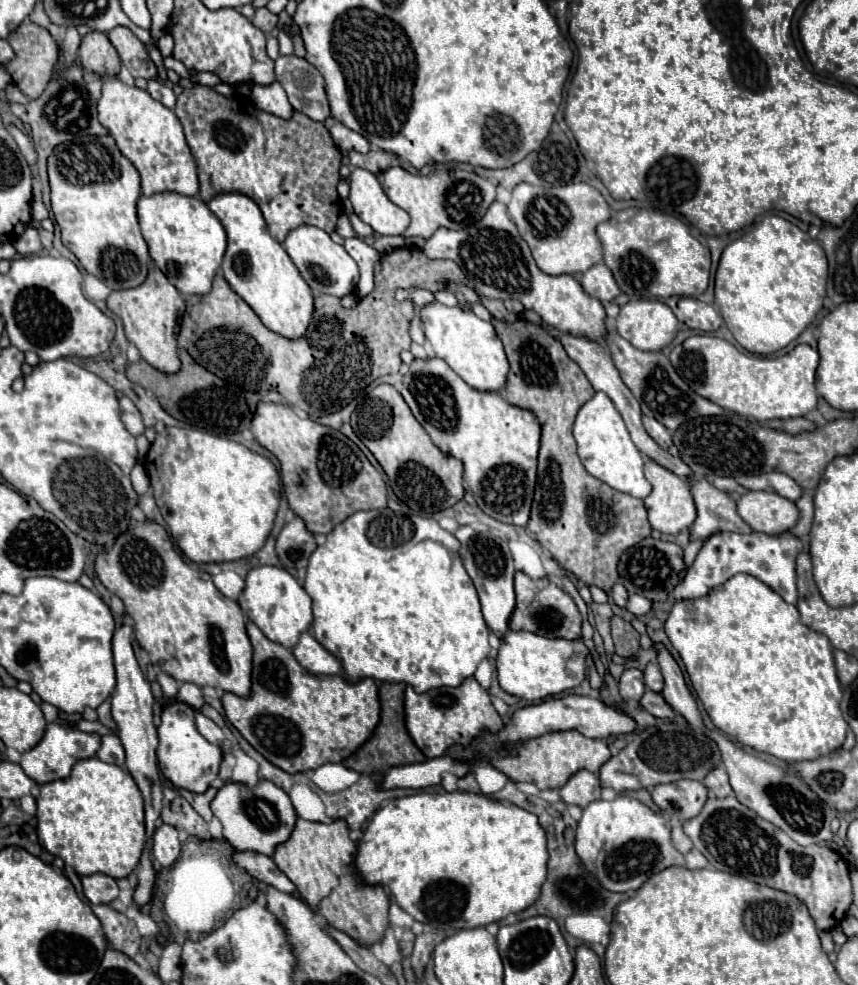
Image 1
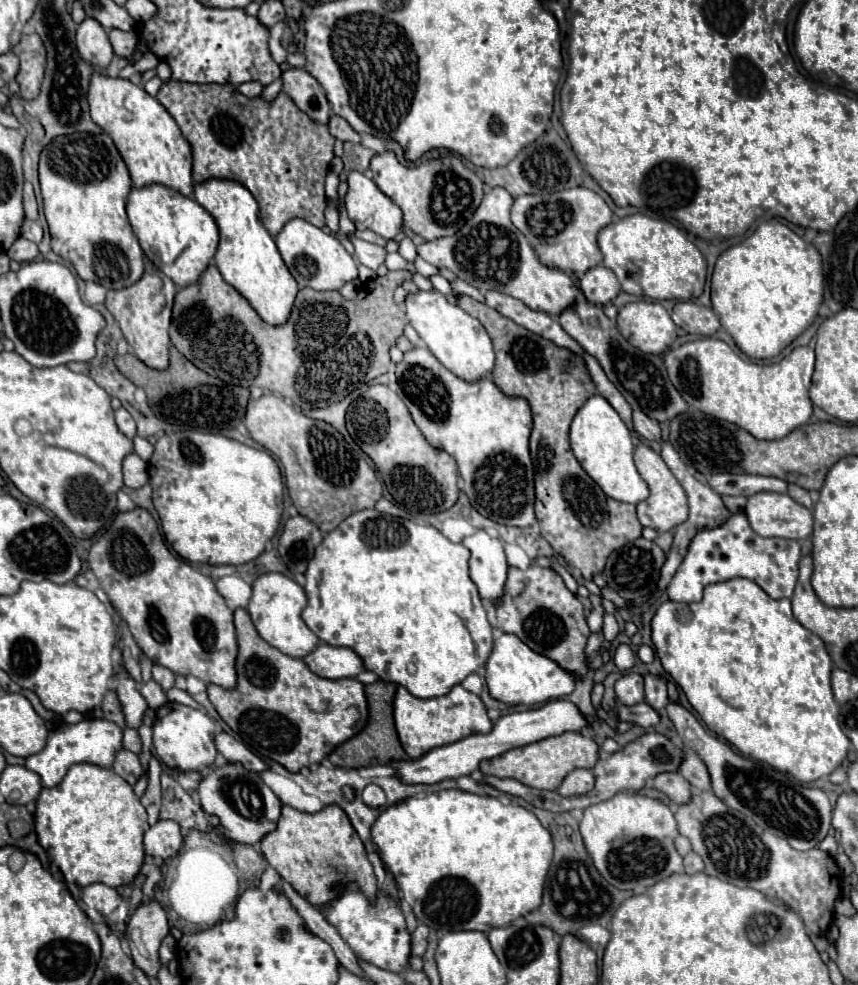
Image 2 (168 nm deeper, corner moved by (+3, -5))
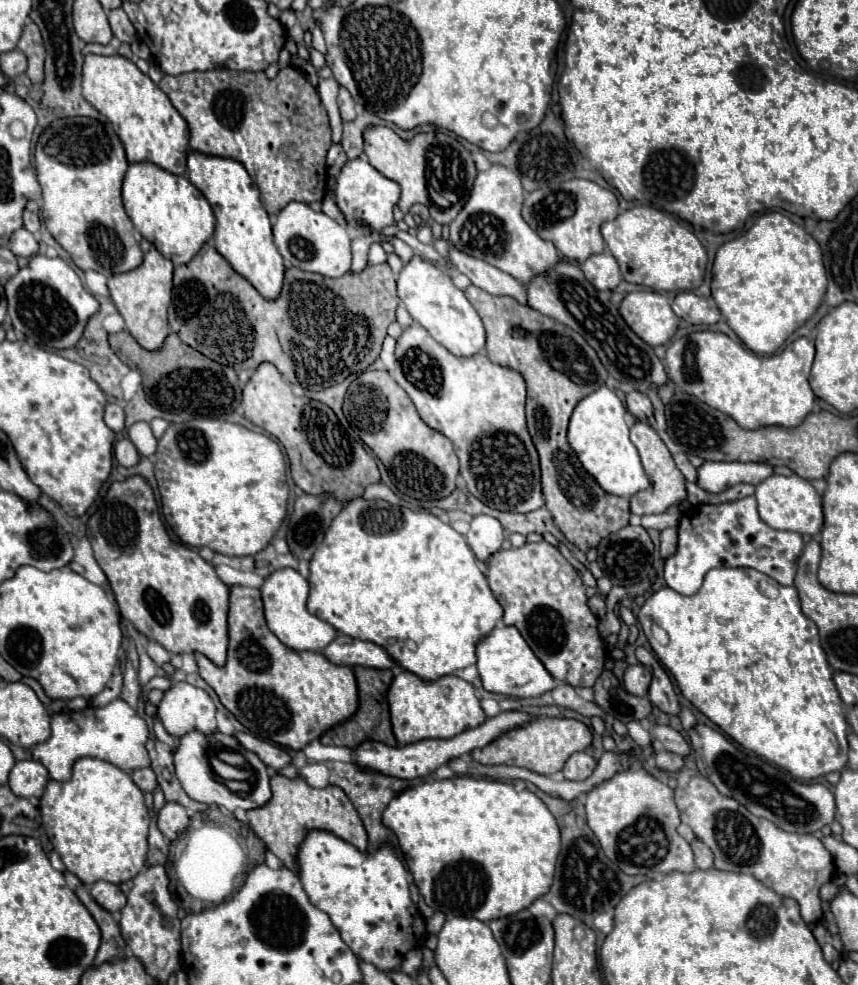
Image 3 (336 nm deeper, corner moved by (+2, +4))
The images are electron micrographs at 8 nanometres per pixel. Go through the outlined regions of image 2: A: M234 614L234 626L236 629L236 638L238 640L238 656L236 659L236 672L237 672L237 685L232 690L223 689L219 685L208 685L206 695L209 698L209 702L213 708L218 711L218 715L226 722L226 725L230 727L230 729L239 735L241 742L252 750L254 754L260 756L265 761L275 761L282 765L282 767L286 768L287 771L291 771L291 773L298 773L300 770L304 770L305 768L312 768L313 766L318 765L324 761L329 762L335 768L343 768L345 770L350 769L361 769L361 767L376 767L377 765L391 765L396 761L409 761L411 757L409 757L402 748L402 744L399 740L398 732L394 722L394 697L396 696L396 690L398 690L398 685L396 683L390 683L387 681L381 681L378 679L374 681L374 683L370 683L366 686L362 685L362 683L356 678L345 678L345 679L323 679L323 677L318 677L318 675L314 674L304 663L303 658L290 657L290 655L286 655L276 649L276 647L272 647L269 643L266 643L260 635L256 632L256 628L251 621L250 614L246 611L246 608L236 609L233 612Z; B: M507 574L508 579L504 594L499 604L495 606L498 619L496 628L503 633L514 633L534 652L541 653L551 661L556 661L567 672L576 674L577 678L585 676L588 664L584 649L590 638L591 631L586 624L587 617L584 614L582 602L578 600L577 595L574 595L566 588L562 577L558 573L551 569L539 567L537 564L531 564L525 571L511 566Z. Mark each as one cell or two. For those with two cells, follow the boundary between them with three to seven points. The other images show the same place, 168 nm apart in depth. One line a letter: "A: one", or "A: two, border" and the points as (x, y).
A: two, border (365, 686), (364, 691), (368, 710), (366, 723), (356, 734), (342, 742), (326, 760)
B: one

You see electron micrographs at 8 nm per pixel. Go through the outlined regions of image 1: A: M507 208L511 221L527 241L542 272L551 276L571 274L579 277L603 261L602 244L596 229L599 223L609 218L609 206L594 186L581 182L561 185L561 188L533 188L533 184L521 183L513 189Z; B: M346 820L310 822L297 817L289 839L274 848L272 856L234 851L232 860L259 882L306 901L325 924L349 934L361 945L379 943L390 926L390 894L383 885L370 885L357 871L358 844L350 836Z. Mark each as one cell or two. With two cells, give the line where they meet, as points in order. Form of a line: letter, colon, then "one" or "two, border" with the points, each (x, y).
A: one
B: two, border (272, 856), (274, 863), (296, 887), (296, 890), (304, 900)

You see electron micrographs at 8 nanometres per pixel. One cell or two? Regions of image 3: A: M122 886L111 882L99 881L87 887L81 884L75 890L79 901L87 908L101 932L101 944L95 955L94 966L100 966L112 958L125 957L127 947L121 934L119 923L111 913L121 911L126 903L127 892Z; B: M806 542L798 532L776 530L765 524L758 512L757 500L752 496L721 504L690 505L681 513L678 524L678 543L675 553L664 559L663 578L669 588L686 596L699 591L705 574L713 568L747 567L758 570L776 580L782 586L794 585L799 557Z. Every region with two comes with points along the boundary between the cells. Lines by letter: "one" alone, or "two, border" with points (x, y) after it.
A: two, border (88, 887), (87, 890), (90, 896), (110, 913)
B: one

